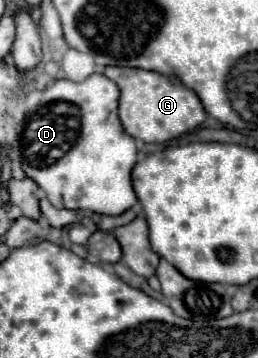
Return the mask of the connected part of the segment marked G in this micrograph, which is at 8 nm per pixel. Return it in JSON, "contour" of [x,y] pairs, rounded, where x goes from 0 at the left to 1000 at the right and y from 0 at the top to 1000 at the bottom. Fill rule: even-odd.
{"contour":[[[442,182],[411,187],[403,209],[434,221],[465,249],[457,327],[473,338],[481,366],[519,388],[550,388],[566,399],[636,399],[674,383],[698,383],[705,372],[752,366],[798,332],[798,310],[767,265],[705,232],[667,232],[628,204]]]}

